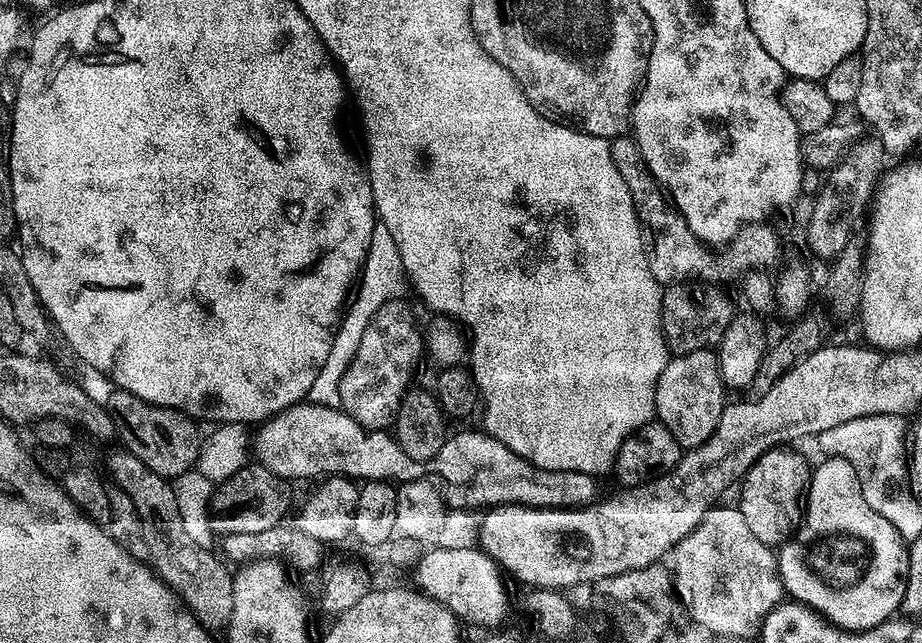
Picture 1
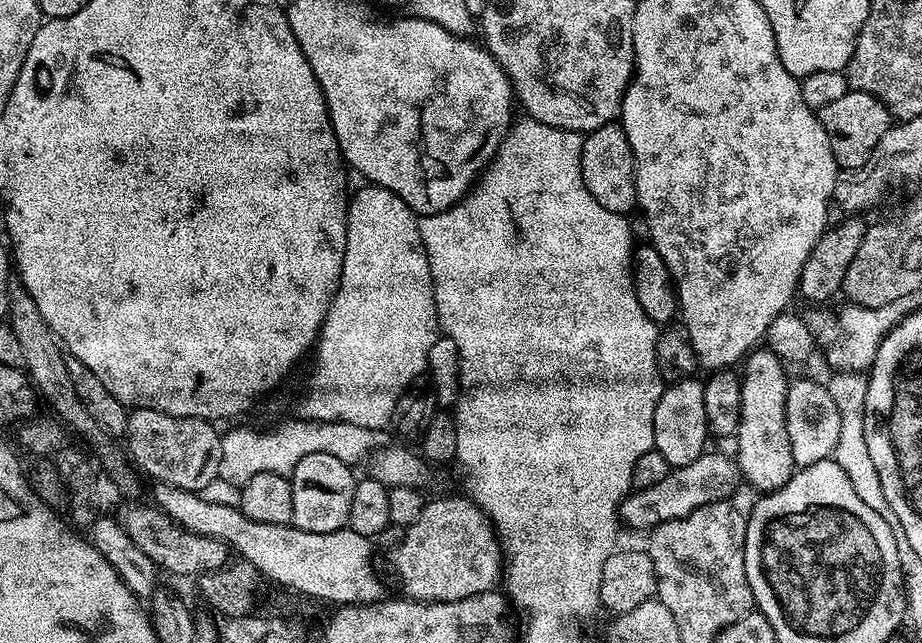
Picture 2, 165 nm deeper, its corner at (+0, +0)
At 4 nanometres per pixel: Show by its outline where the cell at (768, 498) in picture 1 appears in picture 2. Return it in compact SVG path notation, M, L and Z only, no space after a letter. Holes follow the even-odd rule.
M767 346L757 347L743 361L742 418L734 437L734 459L741 477L757 488L757 493L767 494L781 488L797 471L794 454L790 450L790 434L786 426L786 398L790 376L784 373L785 365L780 357Z

